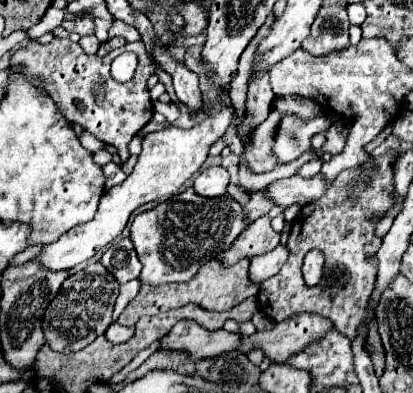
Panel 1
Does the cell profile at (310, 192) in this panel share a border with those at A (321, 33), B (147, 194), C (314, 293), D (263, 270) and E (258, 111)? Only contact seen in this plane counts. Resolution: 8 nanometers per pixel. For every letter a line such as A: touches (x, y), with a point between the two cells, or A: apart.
A: apart
B: apart
C: touches (321, 195)
D: apart
E: apart

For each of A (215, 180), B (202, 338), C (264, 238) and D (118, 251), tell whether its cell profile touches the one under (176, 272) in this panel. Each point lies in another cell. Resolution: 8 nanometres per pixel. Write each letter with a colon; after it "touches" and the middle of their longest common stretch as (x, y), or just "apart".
A: touches (206, 196)
B: apart
C: touches (233, 241)
D: touches (137, 255)

